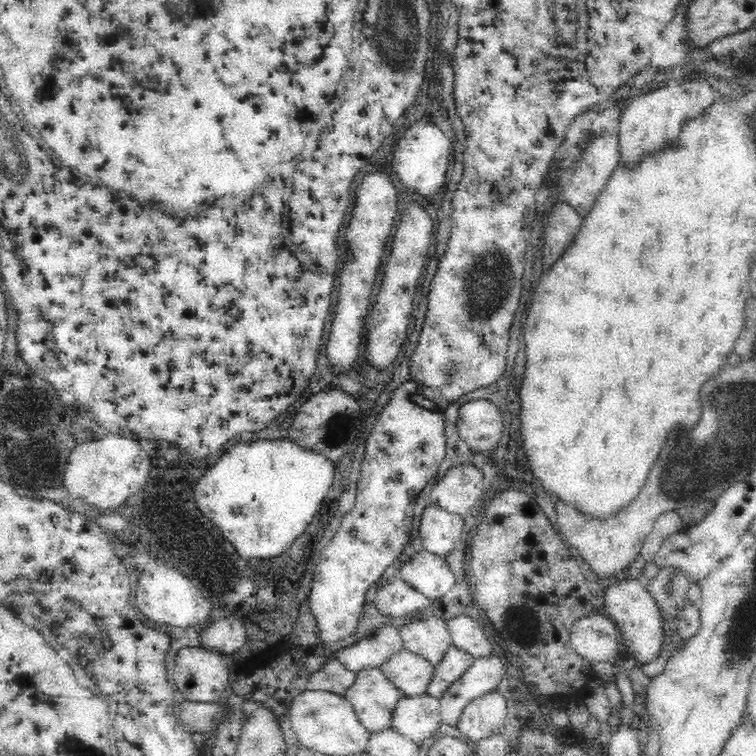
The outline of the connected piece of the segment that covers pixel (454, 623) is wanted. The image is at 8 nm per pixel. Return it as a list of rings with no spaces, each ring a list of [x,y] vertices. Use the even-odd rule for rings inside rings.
[[[470,616],[450,617],[447,620],[447,626],[451,634],[451,642],[460,650],[471,654],[473,658],[492,654],[492,646],[474,618]]]

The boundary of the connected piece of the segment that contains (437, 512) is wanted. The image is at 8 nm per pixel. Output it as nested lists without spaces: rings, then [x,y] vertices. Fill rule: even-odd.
[[[430,502],[423,510],[419,526],[423,548],[437,555],[447,555],[463,538],[464,523],[462,515]]]

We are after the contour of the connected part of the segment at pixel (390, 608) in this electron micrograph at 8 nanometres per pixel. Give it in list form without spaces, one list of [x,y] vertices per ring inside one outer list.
[[[401,576],[390,577],[384,586],[376,590],[373,604],[380,612],[400,616],[414,610],[422,610],[428,606],[428,597],[411,587]]]

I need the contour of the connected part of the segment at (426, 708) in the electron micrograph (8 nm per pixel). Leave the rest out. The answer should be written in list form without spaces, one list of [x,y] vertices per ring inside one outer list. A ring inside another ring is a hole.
[[[428,693],[401,695],[392,711],[390,727],[420,746],[440,726],[439,699]]]

